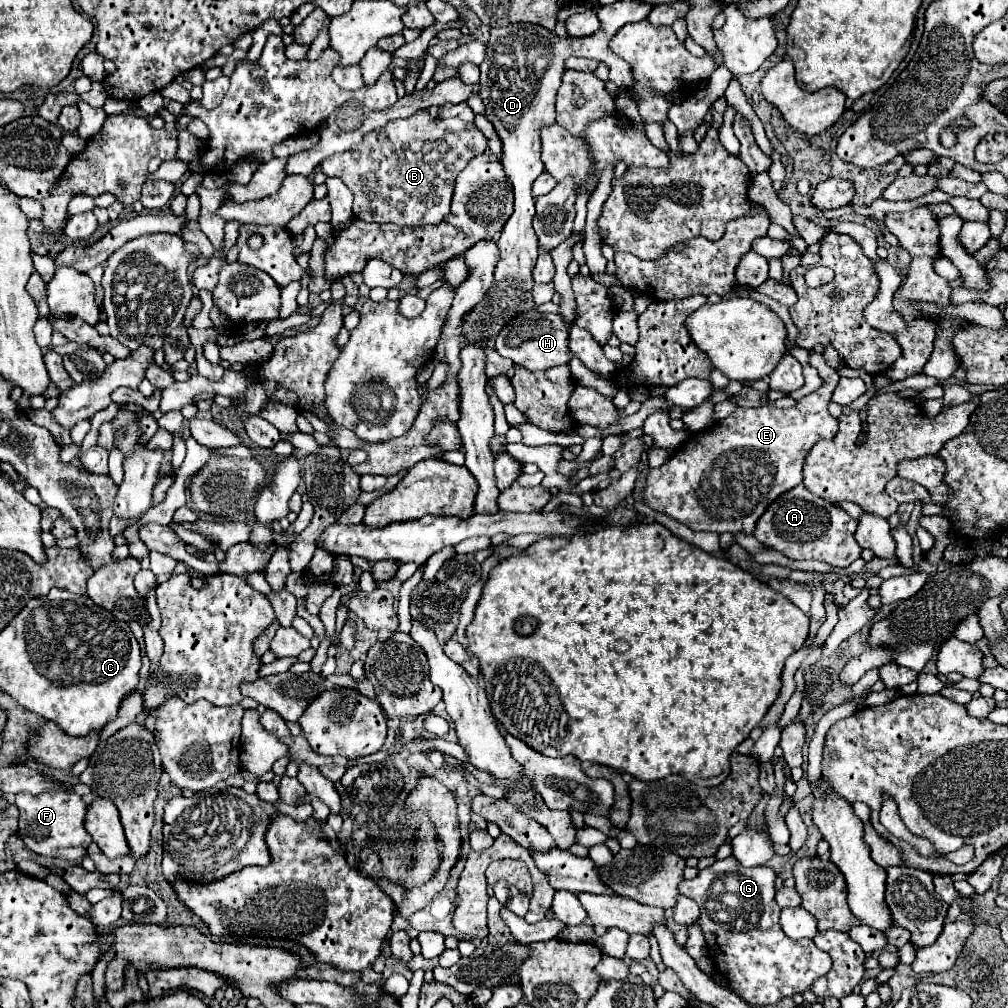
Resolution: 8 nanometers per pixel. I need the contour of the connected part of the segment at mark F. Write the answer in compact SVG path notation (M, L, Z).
M51 790L39 796L31 796L31 794L19 794L15 800L21 816L19 816L19 836L23 840L23 844L33 850L35 854L43 854L43 856L53 856L53 858L63 858L63 860L81 860L87 852L87 846L91 844L91 834L87 834L83 822L87 816L87 804L81 800L79 794L75 792L59 792L59 790Z

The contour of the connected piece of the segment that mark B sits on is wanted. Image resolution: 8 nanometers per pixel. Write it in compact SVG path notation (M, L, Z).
M421 110L405 120L387 122L383 128L367 134L361 144L321 162L325 176L341 178L347 188L355 194L353 216L365 222L393 222L397 226L423 226L439 224L451 208L453 186L459 172L467 162L487 150L487 138L475 124L463 122L459 118L431 118L429 110Z

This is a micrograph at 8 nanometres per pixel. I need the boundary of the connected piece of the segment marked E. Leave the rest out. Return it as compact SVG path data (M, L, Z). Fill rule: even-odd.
M811 352L809 362L825 380L817 392L801 398L789 410L737 408L725 420L693 434L663 466L649 470L647 504L697 532L753 534L767 506L803 480L801 466L811 446L821 438L833 438L837 432L837 420L829 416L827 402L839 374L825 364L821 354Z

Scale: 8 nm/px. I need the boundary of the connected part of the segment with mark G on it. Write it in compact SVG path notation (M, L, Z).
M735 858L717 860L713 866L707 866L699 870L699 874L693 880L681 882L679 892L687 898L693 898L699 904L701 918L699 926L707 942L707 954L717 966L717 970L729 980L731 988L743 996L749 1004L765 1006L775 1004L783 996L793 996L795 992L805 992L817 978L827 974L831 970L831 958L827 952L819 950L813 940L791 940L783 934L779 926L779 912L781 908L775 902L775 870L769 866L753 866L745 868L735 862Z

